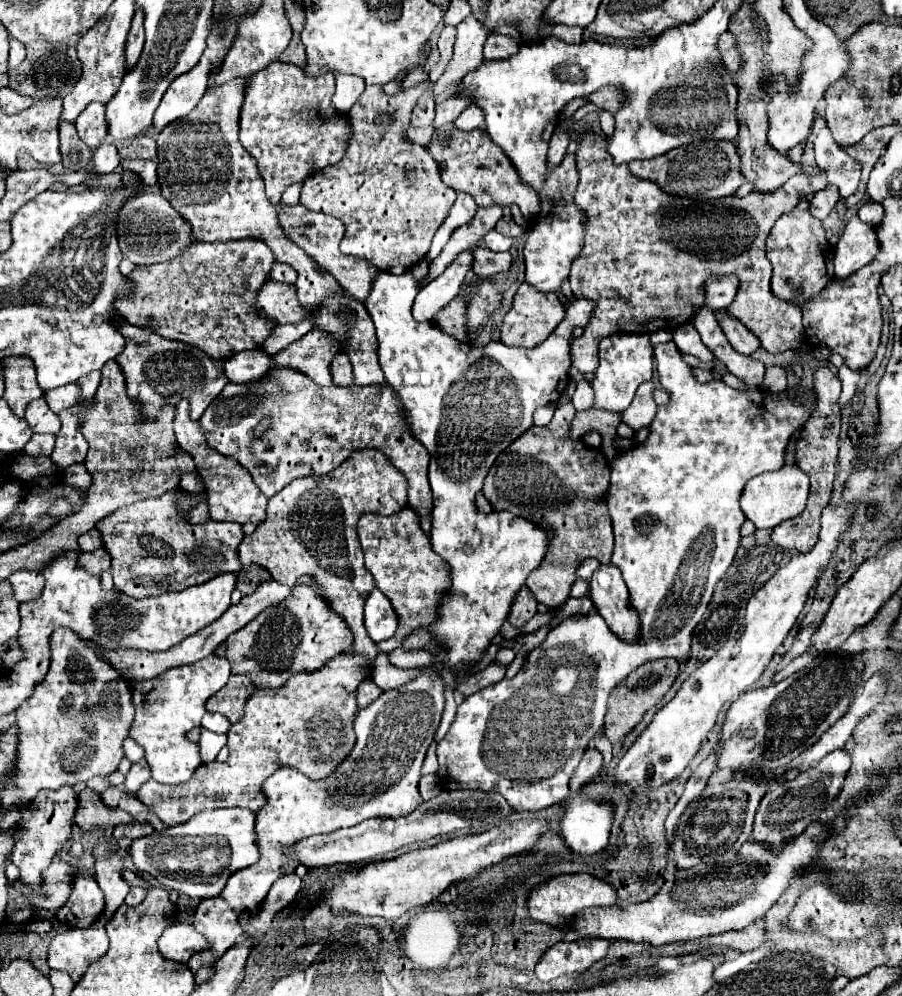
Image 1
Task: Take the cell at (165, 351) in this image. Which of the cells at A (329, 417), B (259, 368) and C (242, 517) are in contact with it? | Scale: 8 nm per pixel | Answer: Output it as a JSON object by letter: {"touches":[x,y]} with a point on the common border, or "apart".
{"A":{"touches":[212,401]},"B":{"touches":[224,371]},"C":{"touches":[189,408]}}

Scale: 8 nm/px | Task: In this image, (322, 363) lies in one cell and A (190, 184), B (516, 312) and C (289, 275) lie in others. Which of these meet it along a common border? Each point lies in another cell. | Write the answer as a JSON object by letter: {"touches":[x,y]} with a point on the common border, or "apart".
{"A":{"touches":[292,342]},"B":"apart","C":"apart"}

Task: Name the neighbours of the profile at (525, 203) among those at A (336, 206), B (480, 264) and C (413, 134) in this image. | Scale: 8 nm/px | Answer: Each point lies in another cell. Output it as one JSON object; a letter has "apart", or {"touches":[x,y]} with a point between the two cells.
{"A":{"touches":[439,171]},"B":"apart","C":{"touches":[430,138]}}

